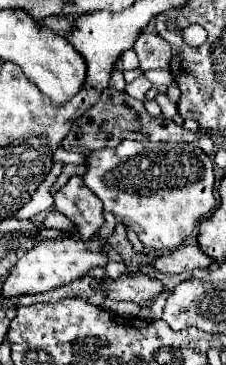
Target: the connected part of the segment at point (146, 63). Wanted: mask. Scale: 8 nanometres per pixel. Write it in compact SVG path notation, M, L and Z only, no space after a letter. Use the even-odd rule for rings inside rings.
M142 32L136 40L134 52L140 58L142 70L152 70L152 68L168 68L170 64L170 44L160 38L158 34Z

